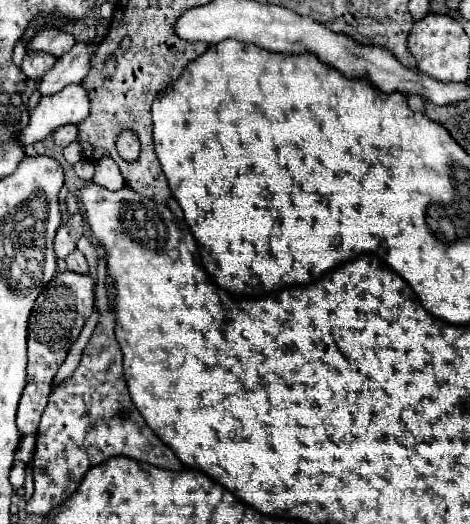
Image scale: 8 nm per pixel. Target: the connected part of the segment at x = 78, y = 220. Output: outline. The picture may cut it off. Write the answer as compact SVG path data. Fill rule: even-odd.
M77 211L73 213L65 225L59 227L57 237L55 237L55 255L57 257L67 257L71 251L75 251L79 237L85 231L85 221L83 215Z

